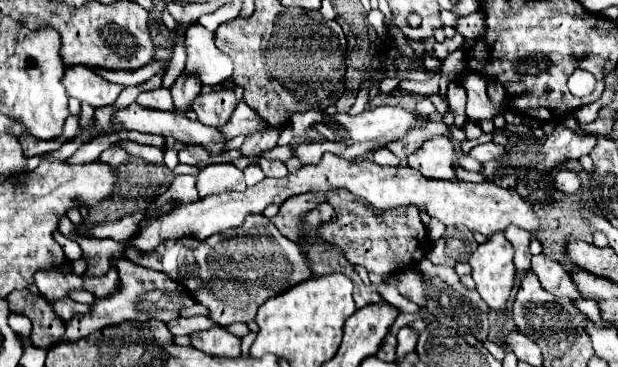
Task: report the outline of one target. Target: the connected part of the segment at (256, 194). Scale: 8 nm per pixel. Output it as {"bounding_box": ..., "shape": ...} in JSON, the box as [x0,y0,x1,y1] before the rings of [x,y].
{"bounding_box":[78,154,540,276],"shape":[[[324,154],[316,164],[304,164],[296,172],[288,172],[284,178],[264,178],[260,184],[246,188],[244,192],[222,192],[208,198],[202,198],[194,204],[178,206],[170,214],[164,214],[152,222],[142,222],[138,232],[128,242],[116,242],[112,238],[78,238],[82,240],[84,260],[88,264],[84,276],[102,276],[112,266],[114,260],[126,258],[124,252],[134,248],[138,252],[152,252],[166,240],[178,238],[192,238],[204,242],[212,234],[222,230],[238,228],[244,224],[246,216],[262,214],[268,204],[282,204],[290,196],[304,194],[304,192],[326,192],[332,188],[344,188],[356,194],[362,202],[372,204],[378,210],[390,210],[398,206],[416,206],[426,210],[432,218],[444,222],[446,226],[464,224],[468,230],[476,230],[484,236],[492,236],[494,232],[502,232],[508,224],[516,224],[532,234],[540,228],[540,222],[530,204],[526,204],[514,190],[500,188],[492,182],[472,184],[472,182],[448,182],[436,178],[424,178],[418,170],[410,166],[378,166],[372,160],[364,162],[350,162],[336,154]]]}

